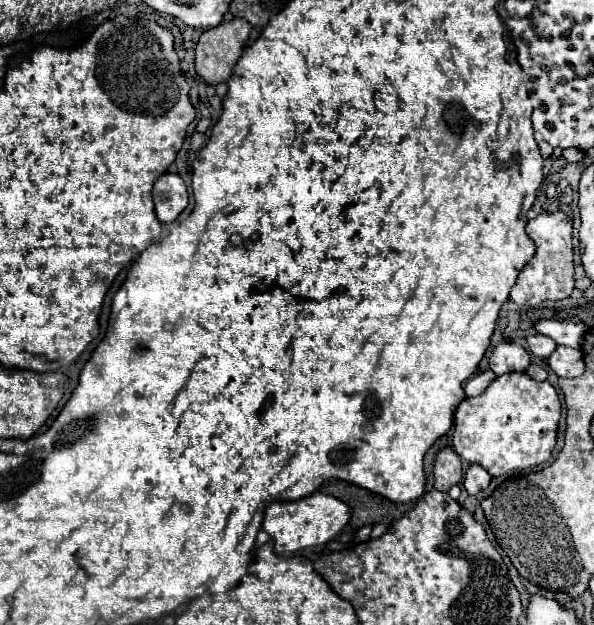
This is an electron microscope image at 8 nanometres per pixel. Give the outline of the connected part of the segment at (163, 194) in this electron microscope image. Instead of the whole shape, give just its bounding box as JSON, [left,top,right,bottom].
[154,173,188,223]

